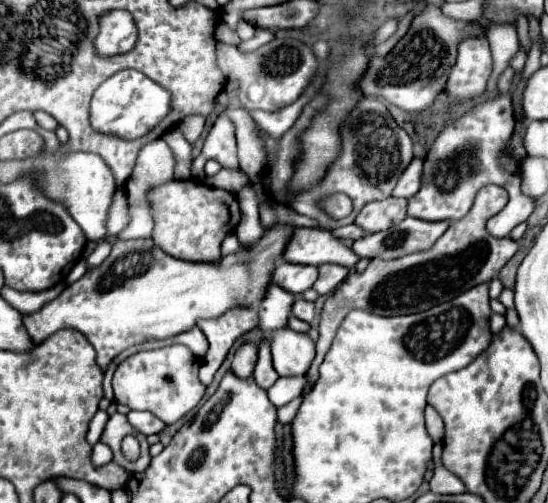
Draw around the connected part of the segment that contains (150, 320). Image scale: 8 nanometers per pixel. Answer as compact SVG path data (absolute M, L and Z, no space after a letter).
M273 226L263 234L263 240L259 240L259 244L255 244L255 248L247 252L251 260L247 260L243 252L237 252L225 256L221 264L189 264L183 260L171 260L171 256L159 250L153 240L117 240L113 244L111 256L97 270L89 270L77 282L65 286L63 292L47 302L41 310L33 314L23 314L23 326L27 328L33 344L43 342L47 336L63 328L79 330L97 350L97 364L105 370L107 364L129 346L175 336L195 326L199 318L217 318L233 306L253 306L263 300L263 288L267 288L267 280L271 280L271 272L283 256L287 232L291 232L291 226Z

